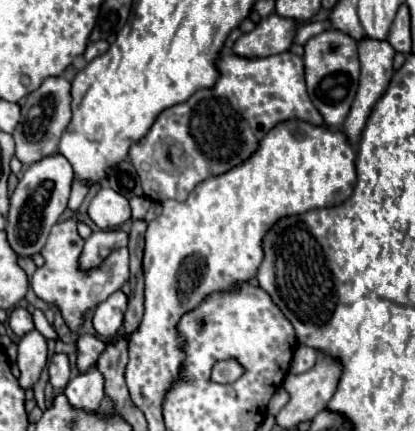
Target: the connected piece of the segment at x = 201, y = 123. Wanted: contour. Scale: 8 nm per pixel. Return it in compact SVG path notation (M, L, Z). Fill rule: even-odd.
M291 51L271 57L239 57L235 53L219 53L215 63L219 79L213 89L195 91L185 103L173 105L159 113L147 135L133 143L127 159L139 171L141 165L151 163L151 145L159 141L175 141L189 155L191 163L179 175L163 175L153 181L141 181L145 197L153 201L185 201L197 183L211 175L221 175L231 167L243 163L257 149L259 139L273 129L275 123L287 119L303 119L313 125L325 125L321 113L313 107L303 75L303 59Z

